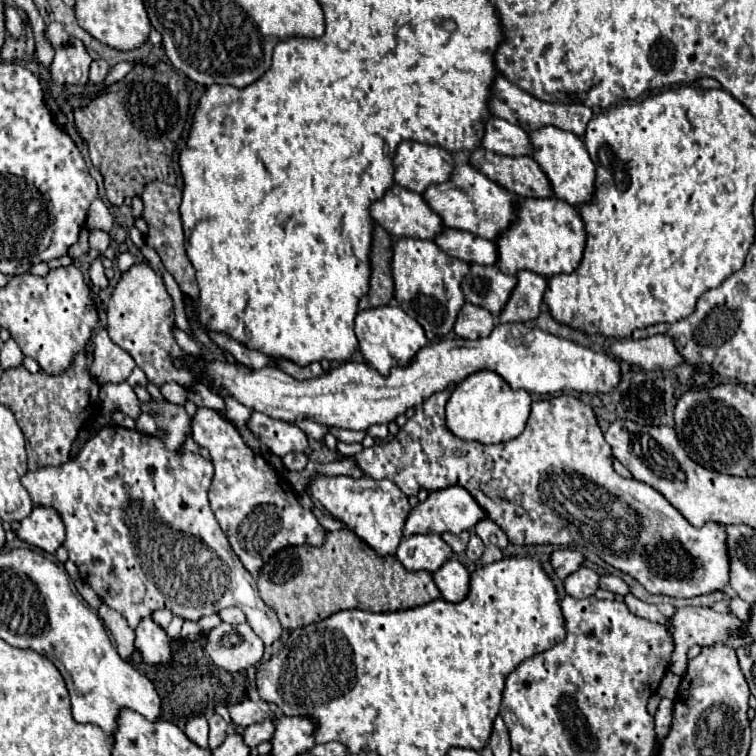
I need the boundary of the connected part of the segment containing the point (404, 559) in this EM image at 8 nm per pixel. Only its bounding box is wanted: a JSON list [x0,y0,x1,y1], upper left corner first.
[396,533,452,573]

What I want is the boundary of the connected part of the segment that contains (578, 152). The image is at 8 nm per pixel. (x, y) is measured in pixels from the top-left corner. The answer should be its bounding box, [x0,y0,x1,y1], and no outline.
[530,125,596,207]

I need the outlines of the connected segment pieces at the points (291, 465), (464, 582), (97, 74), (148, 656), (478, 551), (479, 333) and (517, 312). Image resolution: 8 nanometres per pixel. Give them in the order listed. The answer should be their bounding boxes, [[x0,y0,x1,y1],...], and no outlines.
[[282,451,308,471],[434,559,470,603],[90,59,110,83],[134,617,170,663],[466,531,486,561],[454,303,494,339],[498,271,546,321]]

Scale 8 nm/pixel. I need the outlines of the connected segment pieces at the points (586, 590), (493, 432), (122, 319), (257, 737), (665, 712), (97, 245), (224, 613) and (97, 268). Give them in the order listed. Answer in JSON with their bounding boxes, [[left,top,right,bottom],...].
[[564,567,600,599],[446,371,532,443],[108,261,196,387],[242,719,274,747],[654,699,672,739],[90,231,110,253],[218,607,246,623],[90,255,108,289]]

